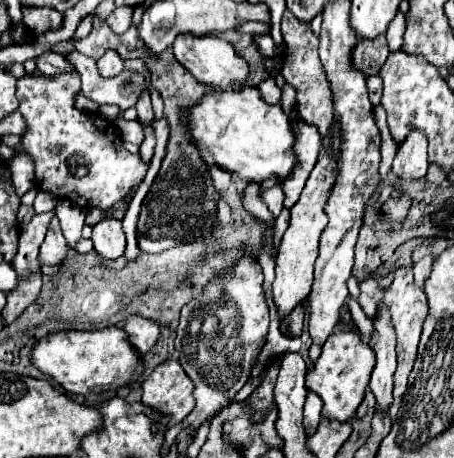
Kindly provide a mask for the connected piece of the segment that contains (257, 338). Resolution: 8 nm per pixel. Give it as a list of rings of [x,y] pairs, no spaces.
[[[242,254],[234,266],[230,266],[226,270],[218,270],[198,298],[194,298],[182,306],[182,316],[180,316],[180,324],[176,330],[178,334],[176,334],[174,346],[176,346],[178,362],[182,364],[188,378],[194,382],[196,408],[182,422],[182,430],[192,428],[192,436],[196,436],[198,428],[204,422],[212,420],[226,406],[236,402],[236,394],[250,380],[252,366],[256,364],[258,354],[262,352],[262,348],[266,344],[266,334],[268,334],[268,324],[270,324],[270,312],[268,312],[266,292],[264,292],[262,284],[264,284],[264,274],[262,274],[258,260],[254,256]]]

